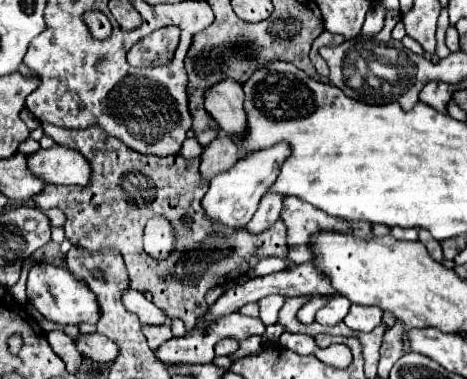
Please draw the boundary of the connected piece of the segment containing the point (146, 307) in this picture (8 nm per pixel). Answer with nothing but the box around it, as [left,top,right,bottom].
[122,290,170,326]

